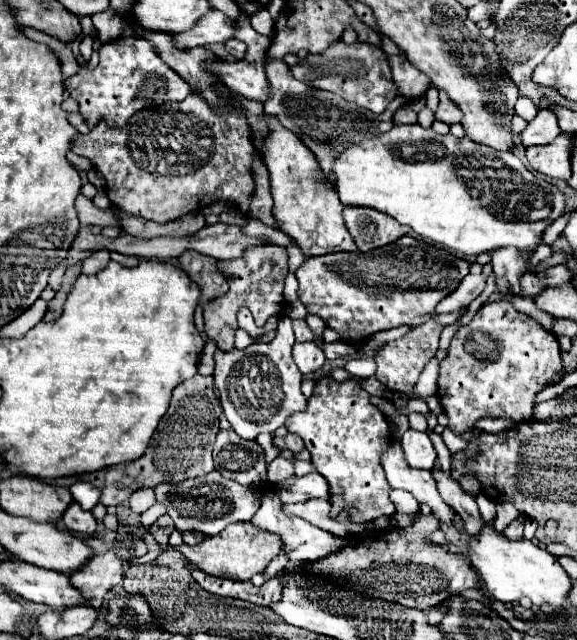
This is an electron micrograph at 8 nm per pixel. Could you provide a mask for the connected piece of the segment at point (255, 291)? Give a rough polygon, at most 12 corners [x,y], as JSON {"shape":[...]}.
{"shape":[[287,249],[219,261],[229,291],[207,303],[205,333],[233,349],[239,307],[257,327],[283,311]]}

